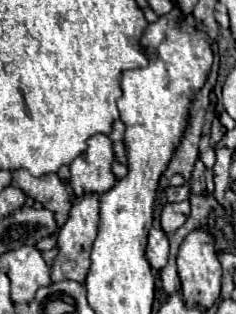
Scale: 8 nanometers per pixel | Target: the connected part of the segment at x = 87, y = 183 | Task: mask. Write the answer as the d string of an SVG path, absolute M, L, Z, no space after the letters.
M96 134L88 140L86 152L82 152L70 164L70 188L74 196L102 196L106 190L116 186L116 176L112 172L114 148L112 140L106 134Z

